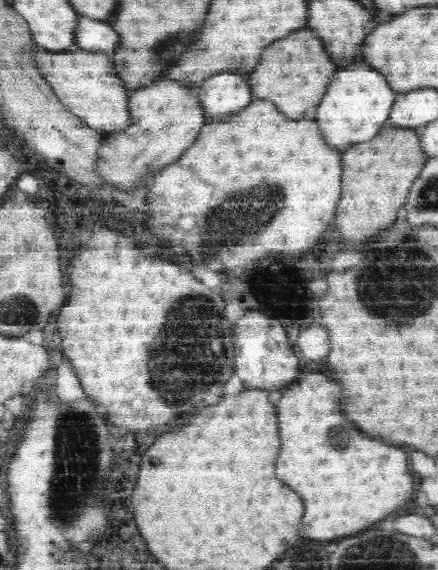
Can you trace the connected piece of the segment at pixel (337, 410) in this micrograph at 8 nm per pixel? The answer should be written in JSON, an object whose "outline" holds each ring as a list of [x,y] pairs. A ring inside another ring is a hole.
{"outline":[[[311,372],[311,374],[305,374],[300,376],[296,381],[297,384],[289,386],[279,404],[277,404],[277,416],[279,416],[279,434],[281,434],[281,442],[283,442],[283,448],[281,448],[281,454],[277,458],[277,478],[281,482],[285,482],[287,486],[291,486],[295,492],[299,492],[299,496],[303,498],[305,502],[305,516],[303,516],[303,526],[301,526],[301,532],[313,540],[333,540],[337,536],[349,536],[349,534],[357,534],[361,532],[363,528],[387,518],[391,512],[395,512],[401,504],[405,504],[411,494],[413,494],[413,476],[409,474],[409,458],[407,458],[407,452],[403,452],[401,448],[395,448],[395,446],[387,446],[379,440],[373,440],[373,438],[367,438],[363,436],[349,420],[343,418],[343,412],[341,412],[341,406],[339,406],[339,398],[341,398],[341,386],[329,378],[325,378],[323,374],[319,372]]]}

